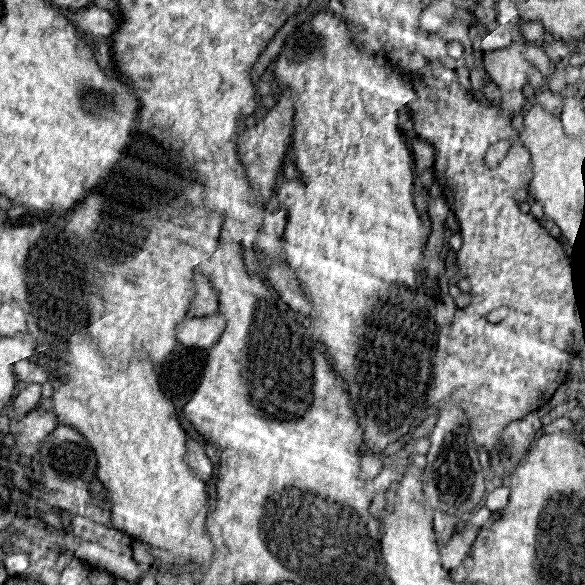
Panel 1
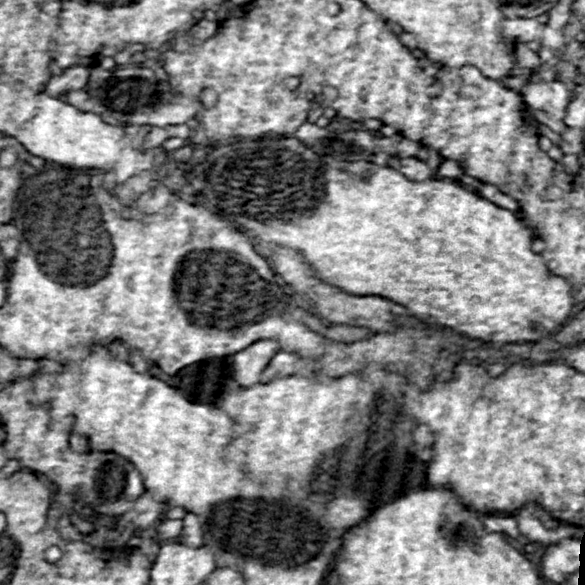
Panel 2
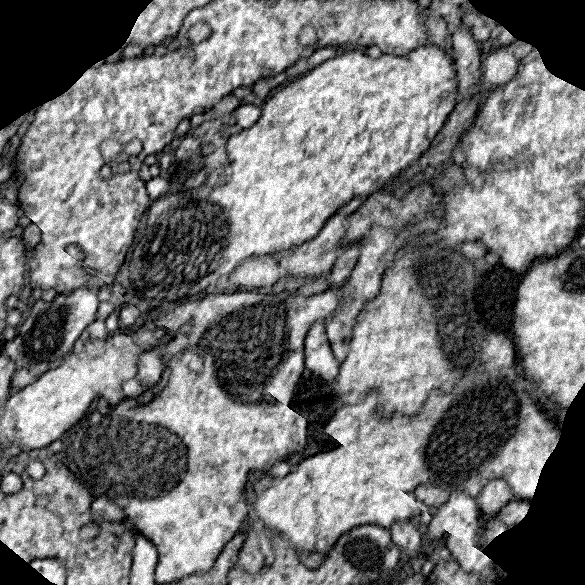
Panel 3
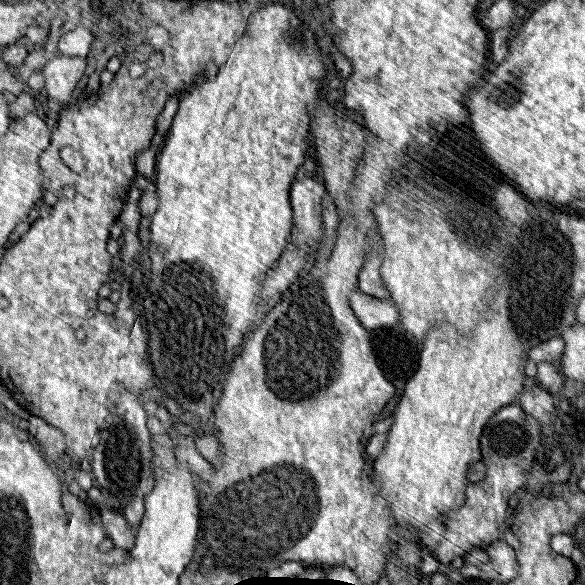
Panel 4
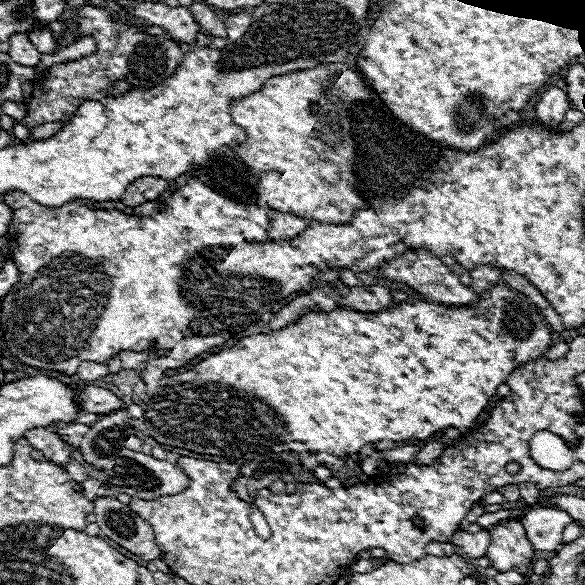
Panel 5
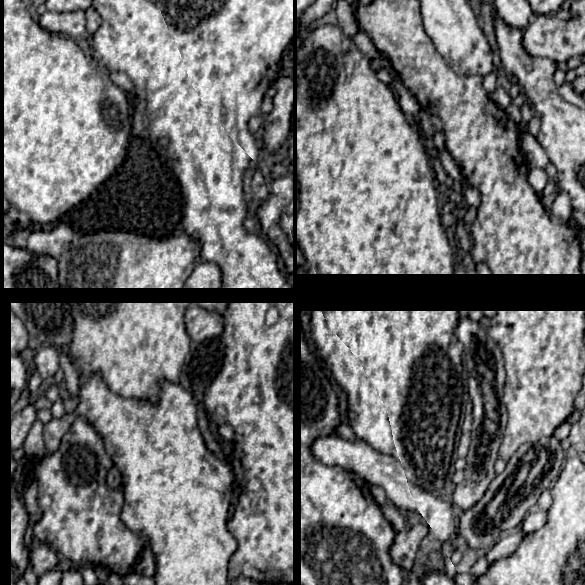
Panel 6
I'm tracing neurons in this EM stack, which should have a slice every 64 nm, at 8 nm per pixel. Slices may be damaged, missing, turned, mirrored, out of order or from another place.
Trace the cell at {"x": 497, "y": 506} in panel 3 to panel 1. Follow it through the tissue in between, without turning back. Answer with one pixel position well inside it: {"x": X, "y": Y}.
{"x": 10, "y": 318}

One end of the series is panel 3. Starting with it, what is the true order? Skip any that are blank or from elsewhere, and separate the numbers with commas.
3, 2, 4, 1, 5, 6

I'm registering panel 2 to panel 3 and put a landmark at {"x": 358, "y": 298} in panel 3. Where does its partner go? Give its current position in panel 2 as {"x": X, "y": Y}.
{"x": 321, "y": 362}

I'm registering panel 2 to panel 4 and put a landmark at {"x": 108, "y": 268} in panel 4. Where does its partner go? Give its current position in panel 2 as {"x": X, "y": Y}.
{"x": 353, "y": 118}

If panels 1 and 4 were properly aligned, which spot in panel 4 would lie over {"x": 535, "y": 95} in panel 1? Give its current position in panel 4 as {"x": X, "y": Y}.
{"x": 34, "y": 101}

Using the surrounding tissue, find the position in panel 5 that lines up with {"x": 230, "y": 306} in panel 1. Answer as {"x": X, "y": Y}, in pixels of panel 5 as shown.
{"x": 277, "y": 255}

